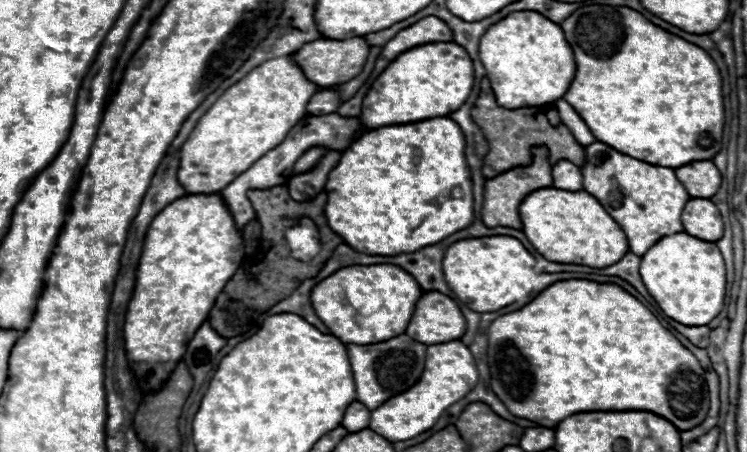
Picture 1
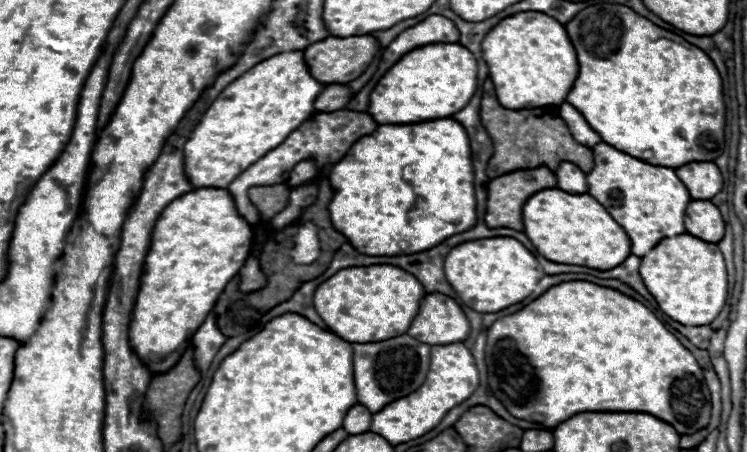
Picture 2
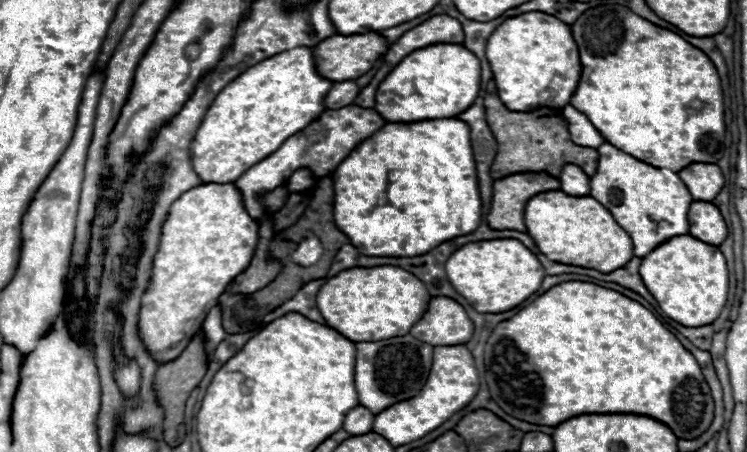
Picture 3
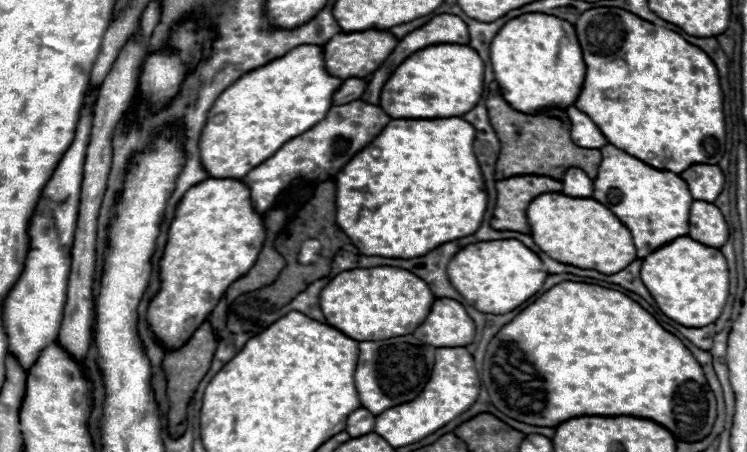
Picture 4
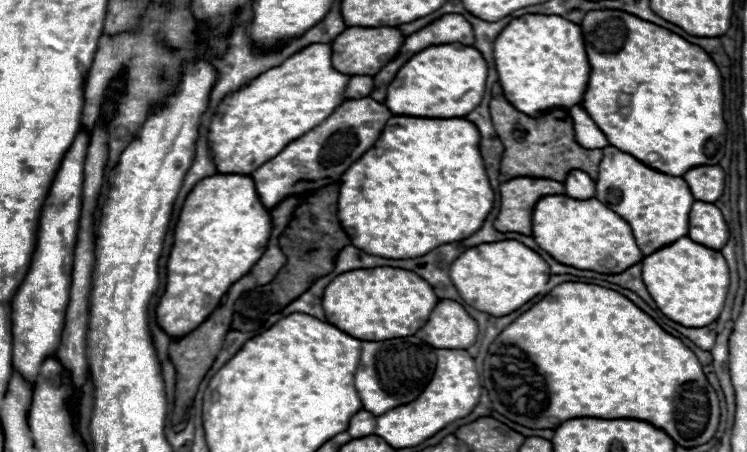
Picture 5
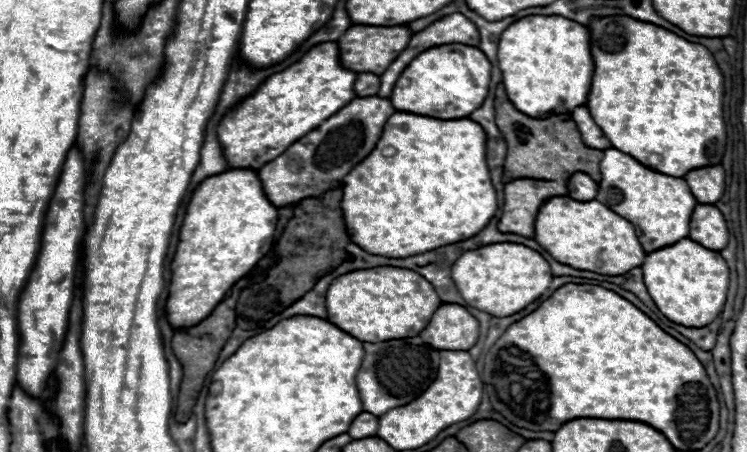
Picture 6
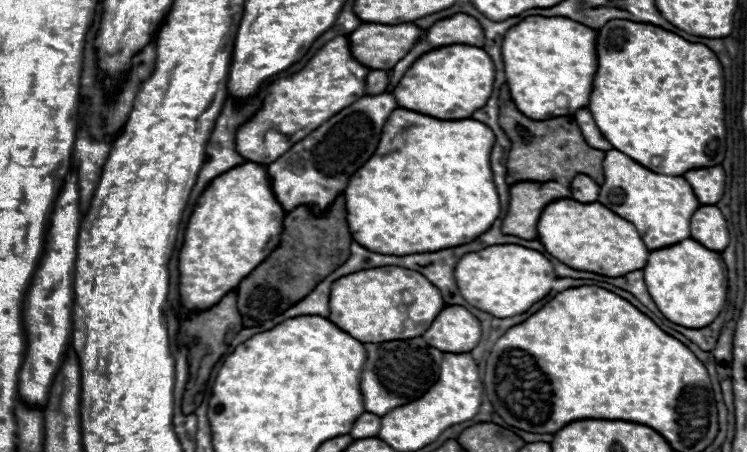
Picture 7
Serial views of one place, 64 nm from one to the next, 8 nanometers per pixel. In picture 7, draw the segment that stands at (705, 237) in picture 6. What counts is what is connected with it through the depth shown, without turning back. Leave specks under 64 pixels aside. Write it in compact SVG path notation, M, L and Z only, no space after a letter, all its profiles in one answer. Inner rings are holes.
M702 204L696 214L692 214L690 222L692 230L692 240L700 242L708 250L722 252L728 246L728 226L722 216L722 212L716 206L706 206Z

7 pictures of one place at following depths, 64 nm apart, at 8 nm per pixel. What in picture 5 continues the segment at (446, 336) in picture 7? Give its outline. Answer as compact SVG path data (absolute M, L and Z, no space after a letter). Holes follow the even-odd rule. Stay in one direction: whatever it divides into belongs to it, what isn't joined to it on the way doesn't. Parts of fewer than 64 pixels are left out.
M438 302L416 336L434 348L468 350L478 338L478 324L462 304Z

